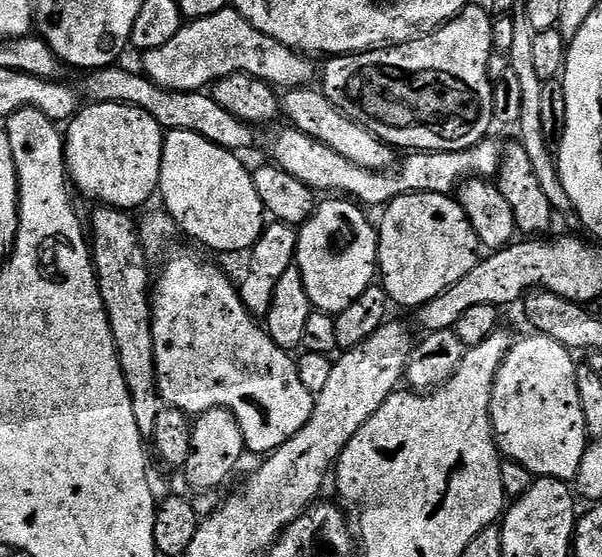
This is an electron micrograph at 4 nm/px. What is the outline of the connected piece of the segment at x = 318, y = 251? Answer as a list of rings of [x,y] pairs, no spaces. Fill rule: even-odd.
[[[327,198],[316,207],[309,223],[302,229],[301,244],[307,247],[307,268],[302,269],[307,286],[307,295],[311,297],[314,307],[330,314],[338,314],[357,298],[366,294],[377,280],[379,266],[379,233],[376,225],[366,216],[358,203],[347,198]]]

